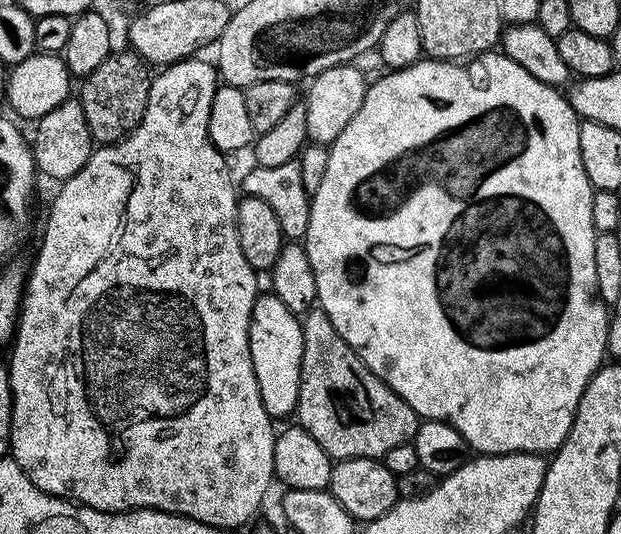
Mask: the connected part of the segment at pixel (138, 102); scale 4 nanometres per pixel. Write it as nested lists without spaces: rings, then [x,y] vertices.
[[[123,48],[111,52],[98,69],[82,79],[79,99],[83,106],[83,118],[87,118],[87,130],[91,130],[98,145],[118,144],[124,136],[137,129],[147,110],[152,77],[145,60],[134,50]]]

